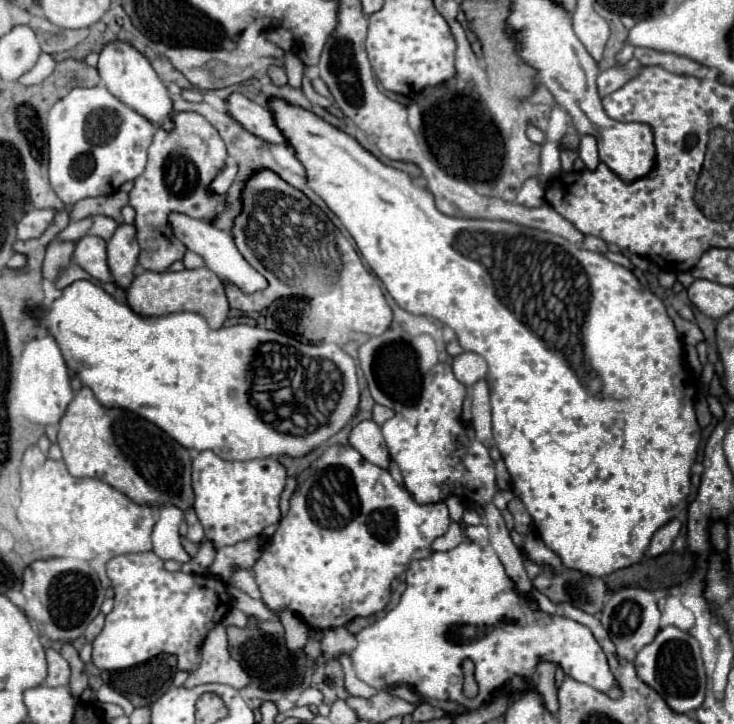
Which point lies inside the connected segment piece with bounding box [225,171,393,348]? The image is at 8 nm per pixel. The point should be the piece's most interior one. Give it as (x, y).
(293, 244)

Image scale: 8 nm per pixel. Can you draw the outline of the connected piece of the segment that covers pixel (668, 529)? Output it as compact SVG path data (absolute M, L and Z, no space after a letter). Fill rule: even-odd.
M673 519L669 523L665 523L655 535L653 535L653 541L649 545L649 555L651 557L659 557L661 553L667 553L675 541L675 537L679 535L681 531L681 521L679 519Z

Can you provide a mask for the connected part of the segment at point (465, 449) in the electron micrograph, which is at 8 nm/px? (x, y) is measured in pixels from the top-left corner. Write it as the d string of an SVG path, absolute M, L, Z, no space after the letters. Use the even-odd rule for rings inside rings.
M437 363L425 375L423 395L421 395L419 405L403 409L393 419L389 419L387 423L381 425L387 449L389 449L391 457L393 457L393 461L397 461L397 465L399 465L399 469L403 473L405 487L413 493L415 501L421 501L421 503L443 501L449 493L457 493L457 495L463 495L463 497L475 497L477 495L475 491L479 491L483 487L485 495L477 497L477 503L485 503L497 491L493 461L489 459L489 455L483 457L483 455L471 453L469 447L475 443L475 433L471 429L467 429L467 427L461 425L461 405L463 405L465 393L467 393L467 389L465 389L465 385L461 385L453 377L451 365L449 363Z

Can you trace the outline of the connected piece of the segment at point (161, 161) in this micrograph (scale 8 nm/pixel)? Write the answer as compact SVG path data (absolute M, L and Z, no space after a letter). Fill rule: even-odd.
M177 113L175 129L165 133L157 129L155 139L149 147L149 161L143 171L135 179L135 185L129 193L129 205L137 211L135 227L137 239L141 245L139 265L147 271L167 271L175 261L181 261L187 247L173 235L169 225L171 213L185 213L193 219L201 219L213 223L219 215L219 207L225 205L227 197L209 191L211 181L217 177L221 169L225 169L227 147L219 137L217 129L197 113ZM165 221L167 221L167 241L165 241Z

